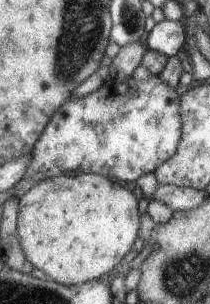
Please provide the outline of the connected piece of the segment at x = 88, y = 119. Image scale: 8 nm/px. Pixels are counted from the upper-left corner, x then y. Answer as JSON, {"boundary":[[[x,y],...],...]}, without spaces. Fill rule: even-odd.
{"boundary":[[[110,73],[100,88],[87,97],[72,97],[54,114],[34,146],[28,169],[16,184],[16,194],[26,195],[42,180],[74,174],[98,174],[123,185],[133,186],[134,181],[138,181],[146,173],[154,173],[176,155],[183,138],[183,126],[181,96],[162,77],[154,74],[148,79],[130,76],[125,82],[118,83]]]}

